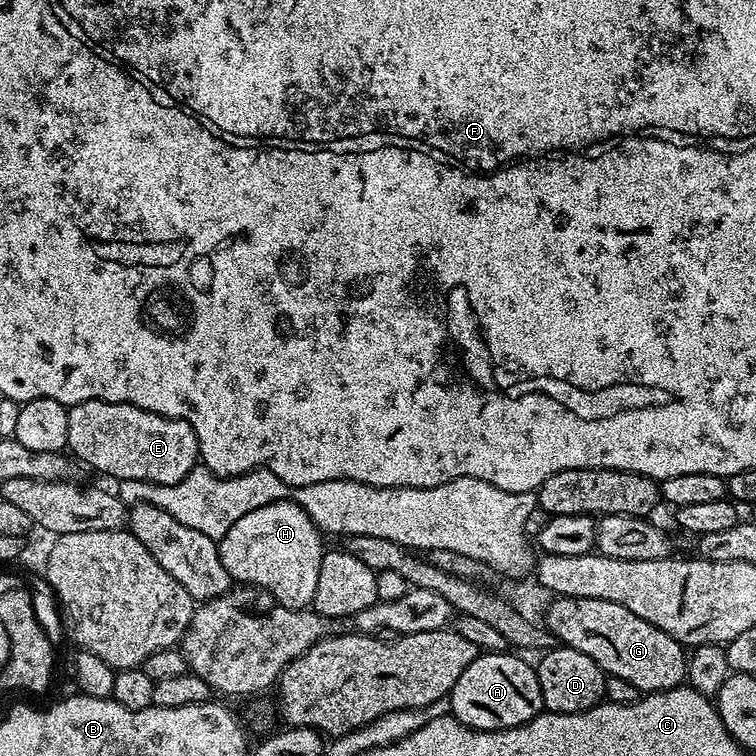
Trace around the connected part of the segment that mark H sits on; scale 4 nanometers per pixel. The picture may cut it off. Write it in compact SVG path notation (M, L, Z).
M291 499L280 500L277 504L262 506L258 510L250 510L226 530L226 534L218 542L222 566L232 575L233 581L245 580L248 584L257 584L260 588L268 588L270 595L276 599L275 603L281 608L304 610L311 605L314 590L318 587L318 572L320 563L326 551L325 537L316 523L312 521L305 508Z

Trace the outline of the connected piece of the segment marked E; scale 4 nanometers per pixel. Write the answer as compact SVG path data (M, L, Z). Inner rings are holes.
M87 400L71 405L66 434L67 451L77 461L80 459L82 463L113 476L116 482L138 480L170 486L189 476L201 459L200 443L186 421L142 410L133 404Z

